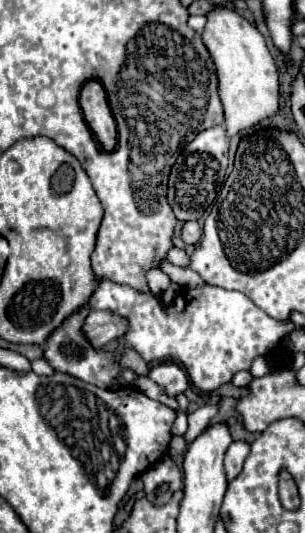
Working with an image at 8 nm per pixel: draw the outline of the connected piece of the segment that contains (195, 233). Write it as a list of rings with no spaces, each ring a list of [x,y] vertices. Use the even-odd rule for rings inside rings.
[[[186,222],[184,224],[184,230],[182,230],[182,240],[188,244],[188,246],[196,246],[202,238],[202,228],[198,222]]]

